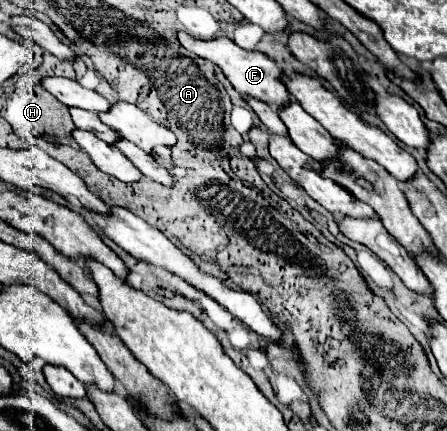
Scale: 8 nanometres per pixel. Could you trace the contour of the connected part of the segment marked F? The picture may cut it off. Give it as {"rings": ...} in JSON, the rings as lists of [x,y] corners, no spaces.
{"rings":[[[178,31],[178,41],[182,43],[182,47],[186,47],[188,51],[192,51],[194,55],[202,57],[202,59],[210,59],[212,63],[216,63],[224,75],[228,77],[228,81],[232,83],[232,87],[242,93],[242,99],[252,107],[252,111],[258,115],[258,119],[268,127],[270,133],[280,133],[280,135],[288,135],[288,131],[284,129],[284,123],[278,119],[278,113],[274,109],[280,109],[282,105],[286,105],[290,101],[290,95],[286,93],[286,85],[280,81],[280,77],[284,75],[282,69],[278,67],[276,61],[268,59],[264,53],[260,51],[244,51],[240,49],[234,41],[226,39],[226,37],[216,37],[210,41],[204,39],[196,39],[184,31]]]}

